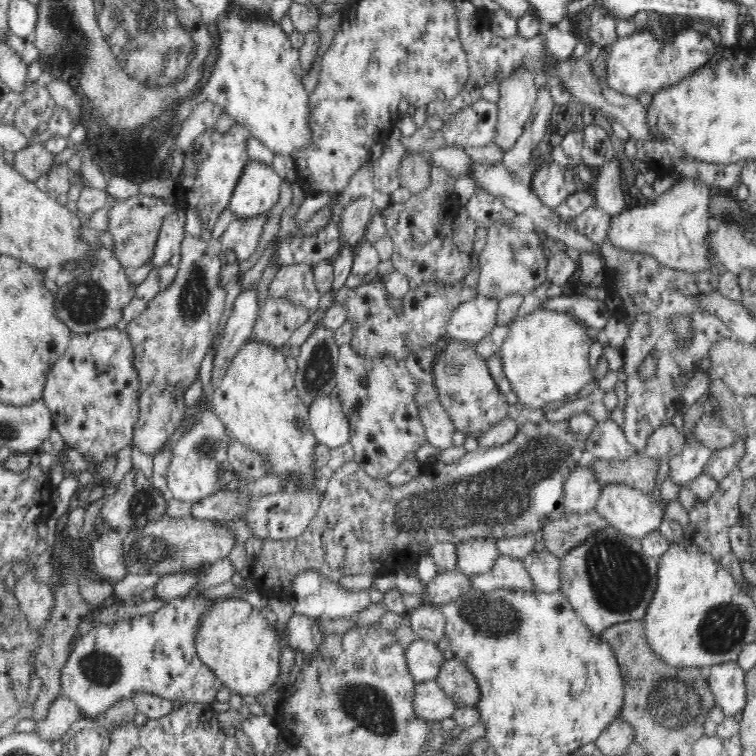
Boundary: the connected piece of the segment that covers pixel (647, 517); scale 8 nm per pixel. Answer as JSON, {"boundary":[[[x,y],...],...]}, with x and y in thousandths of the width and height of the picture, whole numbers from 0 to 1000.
{"boundary":[[[823,639],[796,643],[796,651],[786,667],[786,673],[806,690],[807,696],[816,698],[828,709],[847,714],[854,706],[870,700],[880,685],[878,673],[873,671],[870,663],[861,653]]]}

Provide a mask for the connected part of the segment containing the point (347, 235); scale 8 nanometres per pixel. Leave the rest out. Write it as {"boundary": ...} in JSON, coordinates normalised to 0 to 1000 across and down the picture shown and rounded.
{"boundary":[[[485,259],[471,262],[455,275],[450,288],[450,315],[454,323],[470,327],[481,317],[493,279],[492,262]]]}

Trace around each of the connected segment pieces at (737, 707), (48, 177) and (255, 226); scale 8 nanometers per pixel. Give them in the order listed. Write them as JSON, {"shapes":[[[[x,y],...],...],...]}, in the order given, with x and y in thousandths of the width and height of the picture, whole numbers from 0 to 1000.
{"shapes":[[[[960,874],[942,880],[934,901],[942,911],[947,934],[955,938],[958,947],[971,948],[987,934],[985,888],[974,874]]],[[[79,216],[63,225],[61,230],[56,230],[48,238],[46,245],[81,271],[87,271],[93,246],[104,241],[106,234],[108,234],[106,225],[103,229],[97,229],[90,224],[87,216]]],[[[352,283],[333,288],[310,287],[290,315],[287,327],[292,328],[303,345],[324,345],[339,333],[352,290]]]]}

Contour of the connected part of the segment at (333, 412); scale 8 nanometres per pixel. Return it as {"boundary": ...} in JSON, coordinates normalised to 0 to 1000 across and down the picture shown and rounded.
{"boundary":[[[421,524],[409,537],[409,562],[421,590],[448,593],[464,579],[462,558],[447,526]]]}

